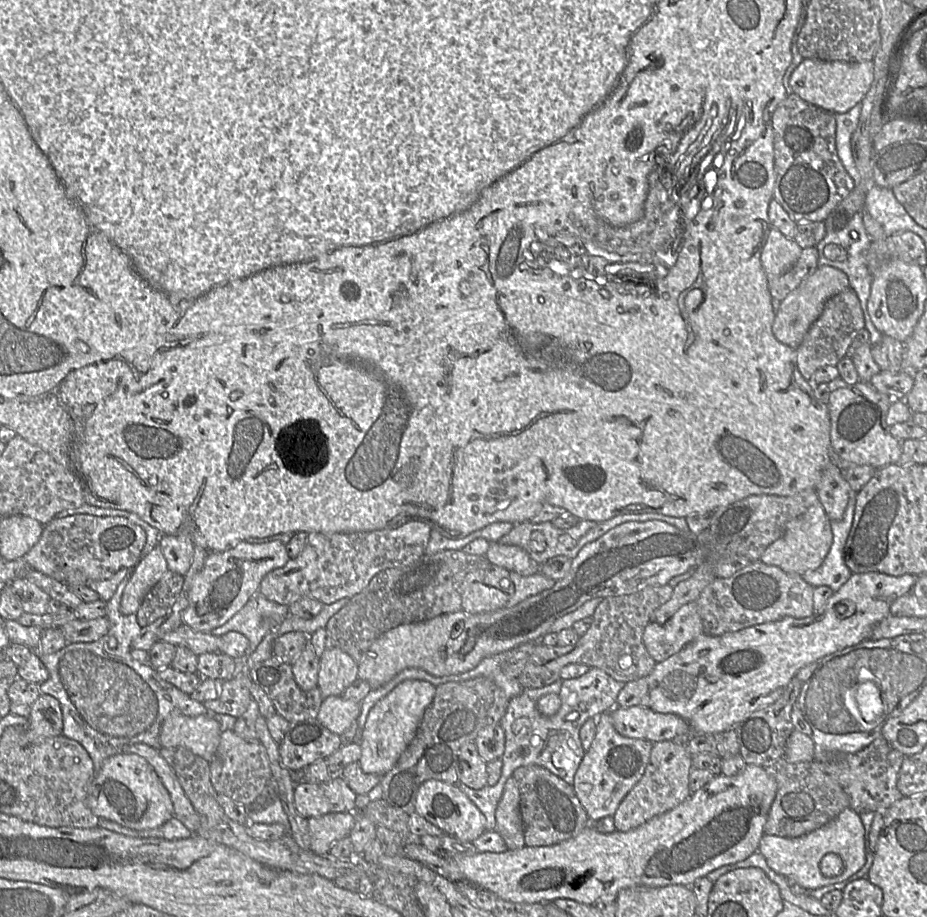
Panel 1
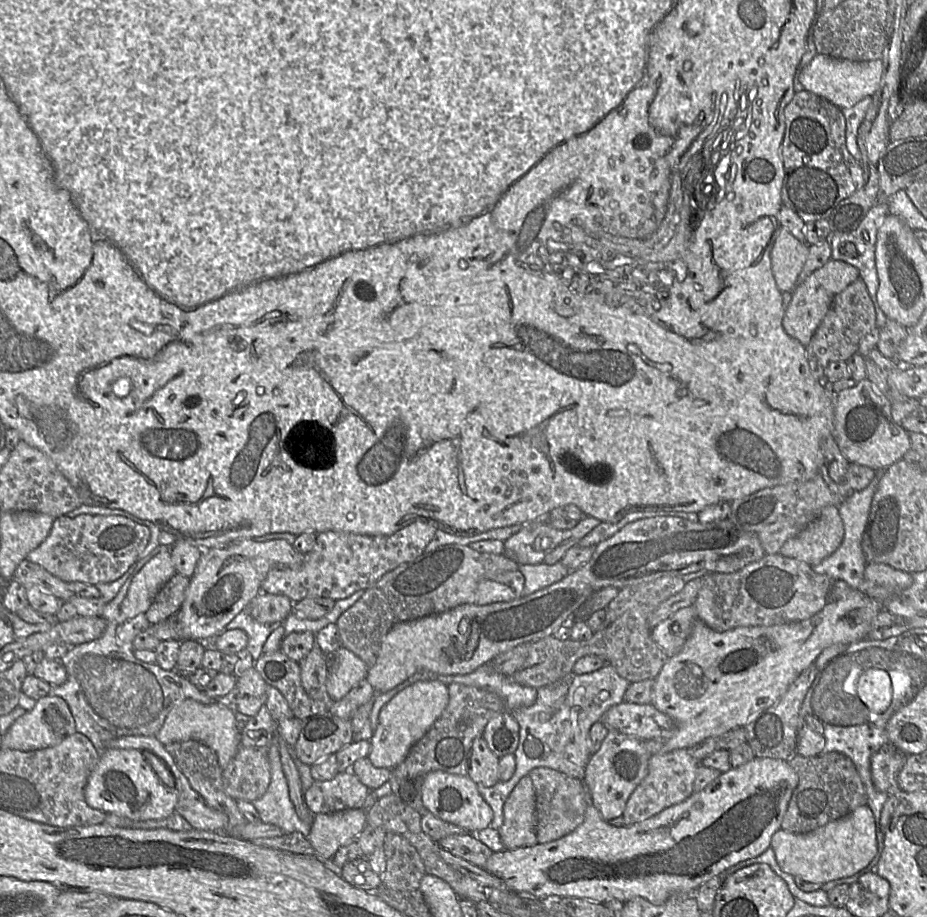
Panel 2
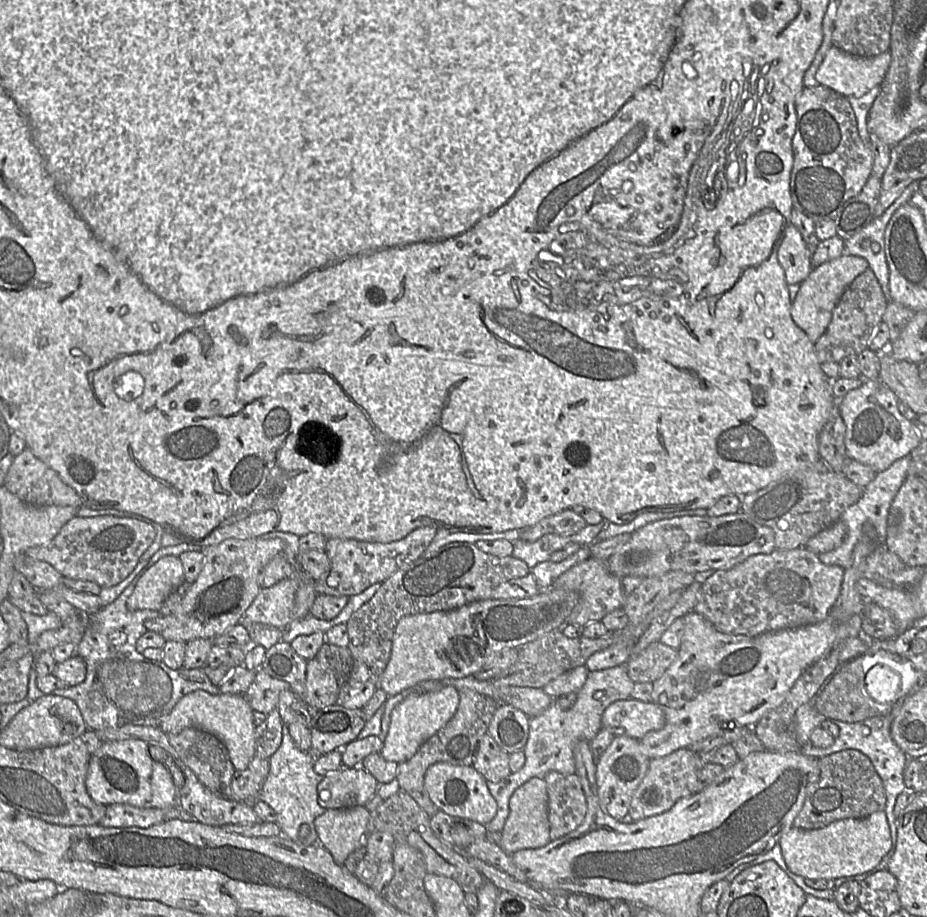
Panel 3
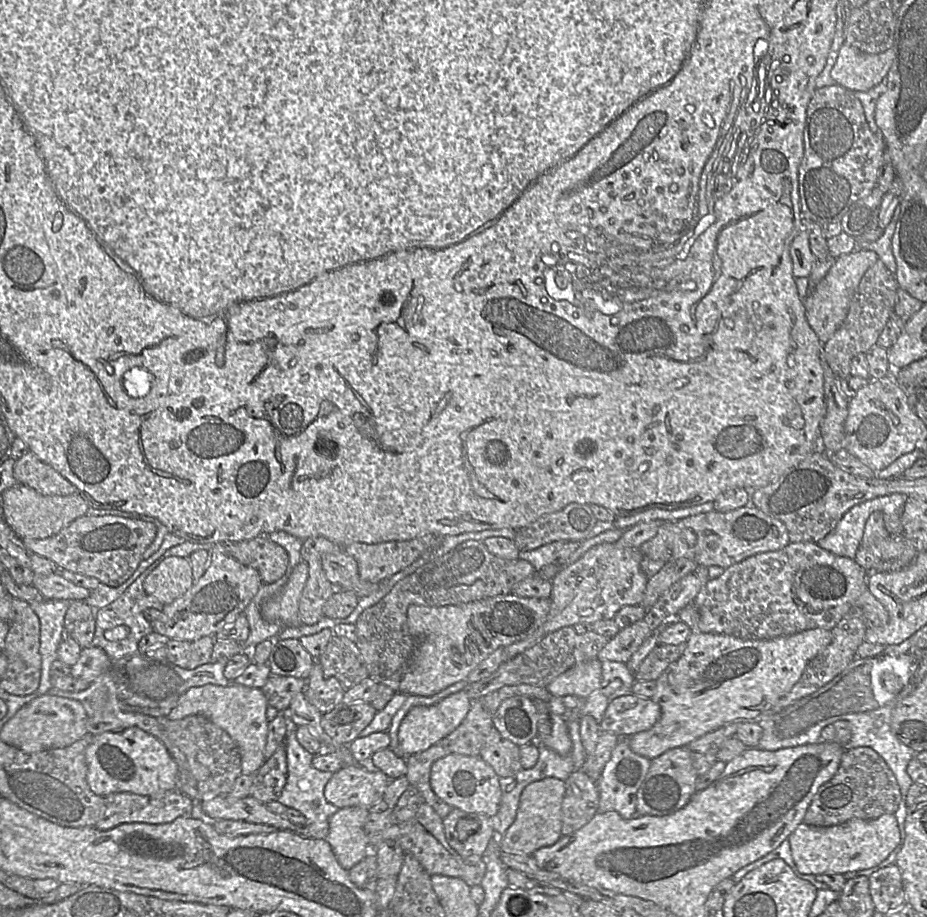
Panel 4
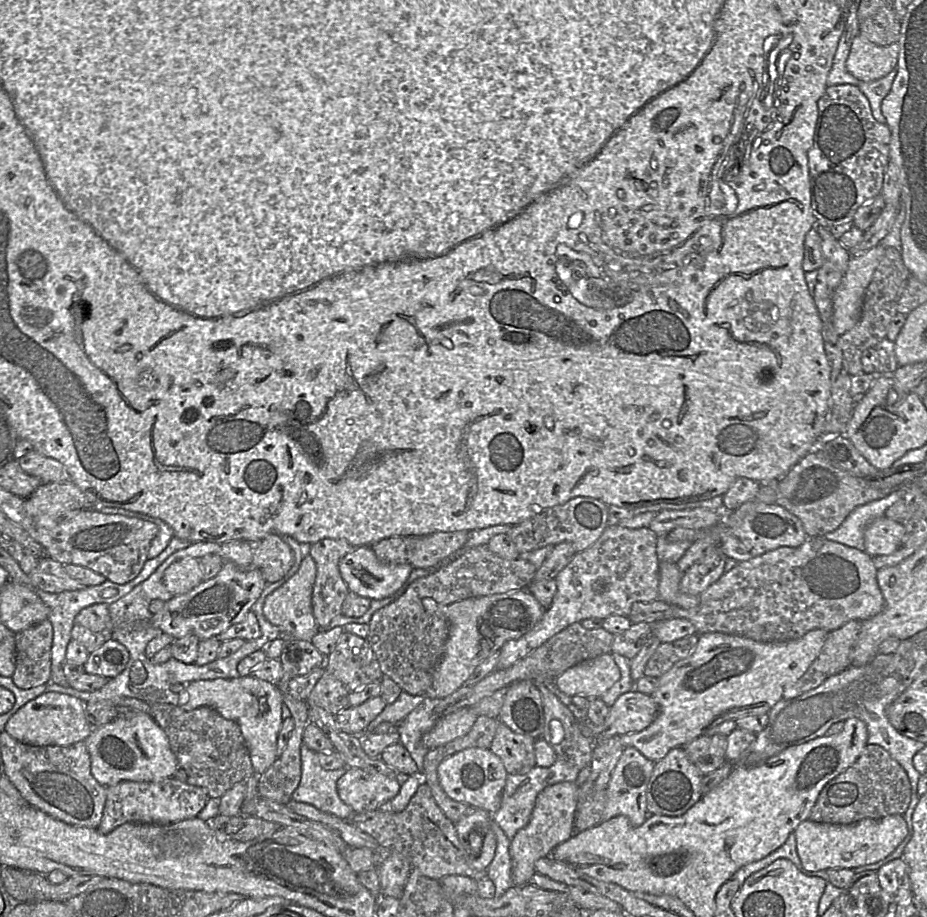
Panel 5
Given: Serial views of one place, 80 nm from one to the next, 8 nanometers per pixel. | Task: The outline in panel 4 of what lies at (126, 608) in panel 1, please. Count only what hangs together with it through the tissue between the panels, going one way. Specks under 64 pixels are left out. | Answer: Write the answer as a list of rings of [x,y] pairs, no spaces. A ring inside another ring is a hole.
[[[168,557],[144,581],[147,595],[168,605],[184,595],[194,584],[192,567],[185,557]]]

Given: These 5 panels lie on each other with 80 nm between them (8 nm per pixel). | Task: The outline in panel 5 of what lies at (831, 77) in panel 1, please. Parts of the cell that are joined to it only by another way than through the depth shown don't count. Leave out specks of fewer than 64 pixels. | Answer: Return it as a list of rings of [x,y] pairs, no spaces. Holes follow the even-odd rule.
[[[862,36],[853,39],[845,66],[860,81],[883,78],[897,67],[899,44],[879,46]]]

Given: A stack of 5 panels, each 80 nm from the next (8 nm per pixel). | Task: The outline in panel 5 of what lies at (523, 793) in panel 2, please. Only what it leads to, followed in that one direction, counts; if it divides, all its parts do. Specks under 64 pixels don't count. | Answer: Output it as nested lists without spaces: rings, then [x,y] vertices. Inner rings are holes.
[[[560,782],[542,790],[528,824],[520,829],[511,839],[510,856],[512,859],[512,881],[516,886],[530,884],[537,860],[550,856],[551,852],[561,843],[568,840],[574,833],[574,818],[578,801],[578,785],[574,782]]]

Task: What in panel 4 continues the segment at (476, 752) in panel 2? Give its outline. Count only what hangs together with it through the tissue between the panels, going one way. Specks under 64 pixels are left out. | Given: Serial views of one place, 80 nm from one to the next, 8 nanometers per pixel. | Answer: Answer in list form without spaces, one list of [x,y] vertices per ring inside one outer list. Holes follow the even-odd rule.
[[[492,728],[479,756],[494,769],[499,778],[513,777],[523,769],[520,748]]]

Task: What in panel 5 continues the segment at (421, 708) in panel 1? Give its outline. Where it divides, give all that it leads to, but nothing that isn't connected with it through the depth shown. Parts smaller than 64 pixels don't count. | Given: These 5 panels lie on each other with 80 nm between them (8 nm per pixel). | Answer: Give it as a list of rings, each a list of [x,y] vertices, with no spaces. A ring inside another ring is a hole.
[[[472,706],[442,716],[434,728],[422,736],[422,744],[432,749],[459,738],[469,732],[477,717]]]

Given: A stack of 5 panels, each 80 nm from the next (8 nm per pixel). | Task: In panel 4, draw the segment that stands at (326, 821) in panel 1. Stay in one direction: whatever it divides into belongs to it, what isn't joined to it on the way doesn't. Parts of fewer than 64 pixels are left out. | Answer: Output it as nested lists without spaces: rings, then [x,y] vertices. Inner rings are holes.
[[[341,808],[328,821],[326,836],[338,863],[350,870],[371,851],[364,825],[369,815],[366,808]]]

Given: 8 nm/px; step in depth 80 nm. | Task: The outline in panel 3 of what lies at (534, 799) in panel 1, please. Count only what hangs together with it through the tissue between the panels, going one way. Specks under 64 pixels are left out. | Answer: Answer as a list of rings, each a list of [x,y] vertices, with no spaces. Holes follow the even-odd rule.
[[[550,771],[543,776],[547,785],[550,838],[557,840],[578,828],[585,819],[587,802],[579,776]]]

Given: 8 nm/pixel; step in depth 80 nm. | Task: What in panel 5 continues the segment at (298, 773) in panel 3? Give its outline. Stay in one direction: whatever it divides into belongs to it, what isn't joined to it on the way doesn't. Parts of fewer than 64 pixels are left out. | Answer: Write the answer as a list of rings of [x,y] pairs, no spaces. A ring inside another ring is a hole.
[[[301,745],[301,779],[292,794],[291,801],[306,803],[322,812],[349,820],[356,813],[340,799],[337,793],[337,781],[349,767],[326,771],[319,766],[316,755],[317,753],[306,745]]]

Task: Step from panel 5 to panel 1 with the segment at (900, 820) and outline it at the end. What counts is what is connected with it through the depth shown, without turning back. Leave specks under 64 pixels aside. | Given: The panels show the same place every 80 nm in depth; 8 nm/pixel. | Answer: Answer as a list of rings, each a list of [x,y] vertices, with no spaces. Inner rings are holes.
[[[847,808],[829,823],[804,836],[784,838],[764,835],[758,852],[765,857],[772,870],[786,877],[793,877],[806,889],[815,890],[844,881],[865,865],[867,835],[860,814]],[[828,853],[835,853],[843,860],[843,872],[836,877],[826,877],[820,872],[819,863]]]

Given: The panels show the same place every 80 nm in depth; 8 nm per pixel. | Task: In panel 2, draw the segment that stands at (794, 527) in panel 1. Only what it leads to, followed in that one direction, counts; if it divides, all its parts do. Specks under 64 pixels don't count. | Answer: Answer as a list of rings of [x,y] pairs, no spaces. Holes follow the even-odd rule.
[[[826,506],[815,520],[787,540],[779,553],[816,566],[838,549],[843,538],[839,506]]]

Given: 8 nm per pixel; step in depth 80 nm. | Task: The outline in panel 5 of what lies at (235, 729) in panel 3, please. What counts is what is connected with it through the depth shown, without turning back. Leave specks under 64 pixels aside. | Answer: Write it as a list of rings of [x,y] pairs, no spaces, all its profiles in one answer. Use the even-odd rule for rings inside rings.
[[[252,676],[196,681],[187,686],[185,697],[187,701],[181,706],[184,711],[211,708],[224,719],[238,724],[249,750],[255,775],[263,774],[278,758],[277,738],[283,722],[284,698],[279,686]]]

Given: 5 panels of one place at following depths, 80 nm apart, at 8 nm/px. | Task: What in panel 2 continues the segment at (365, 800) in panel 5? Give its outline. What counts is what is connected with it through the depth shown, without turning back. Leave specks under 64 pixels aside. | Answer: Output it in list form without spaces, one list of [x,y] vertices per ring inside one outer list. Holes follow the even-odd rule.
[[[346,770],[338,772],[330,780],[314,780],[313,784],[303,793],[303,799],[313,814],[331,813],[345,809],[362,808],[365,798],[371,792],[352,771]]]

